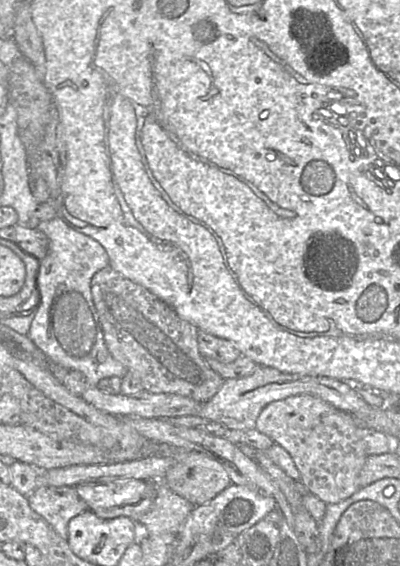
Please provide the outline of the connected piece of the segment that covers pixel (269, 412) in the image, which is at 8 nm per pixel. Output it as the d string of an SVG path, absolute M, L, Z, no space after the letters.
M301 394L269 403L259 414L255 428L290 454L300 472L303 486L326 504L341 502L360 488L357 477L368 457L364 435L365 429L369 428L359 426L350 413L339 410L318 397Z

